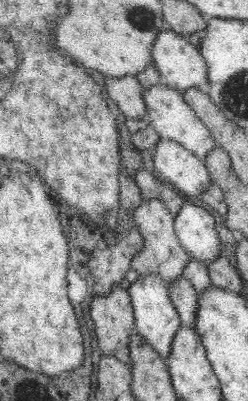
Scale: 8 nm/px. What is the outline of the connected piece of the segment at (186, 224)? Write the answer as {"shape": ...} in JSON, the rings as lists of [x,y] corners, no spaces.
{"shape":[[[184,202],[174,221],[174,230],[181,246],[192,258],[213,262],[221,254],[221,241],[215,220],[202,204]]]}

